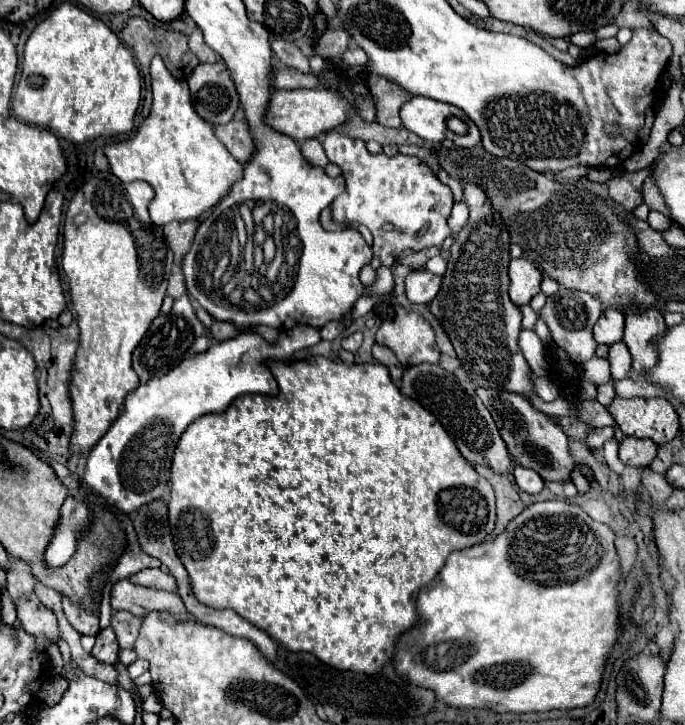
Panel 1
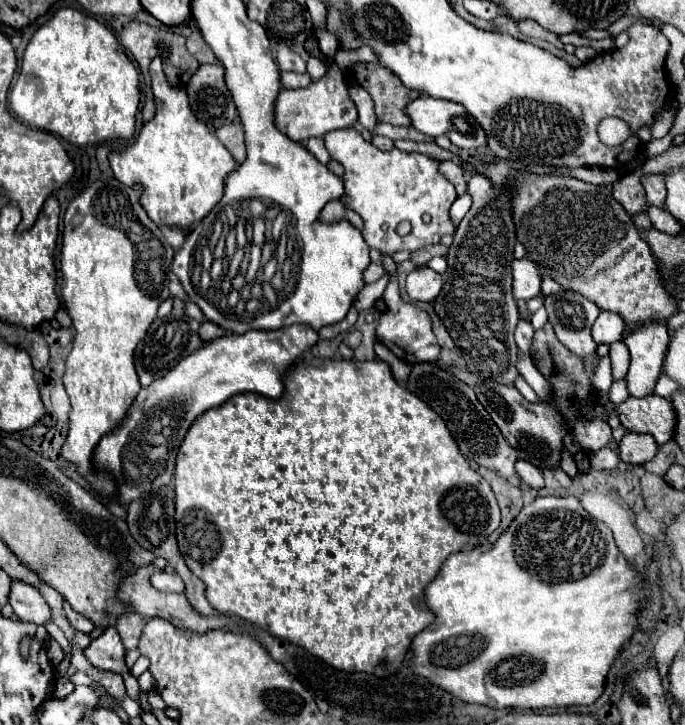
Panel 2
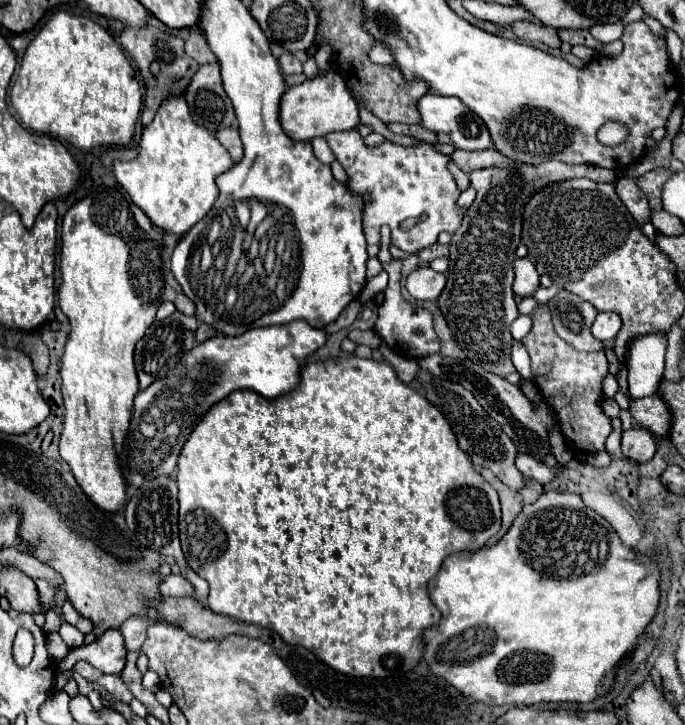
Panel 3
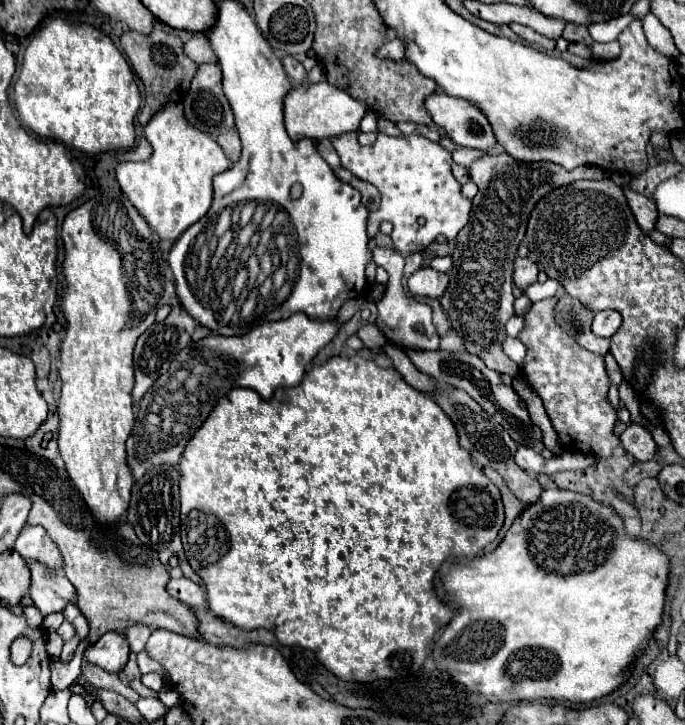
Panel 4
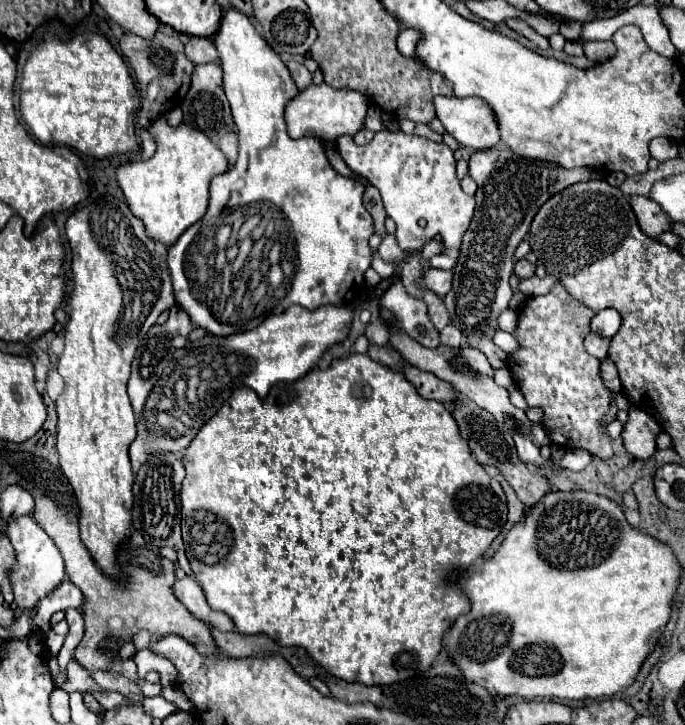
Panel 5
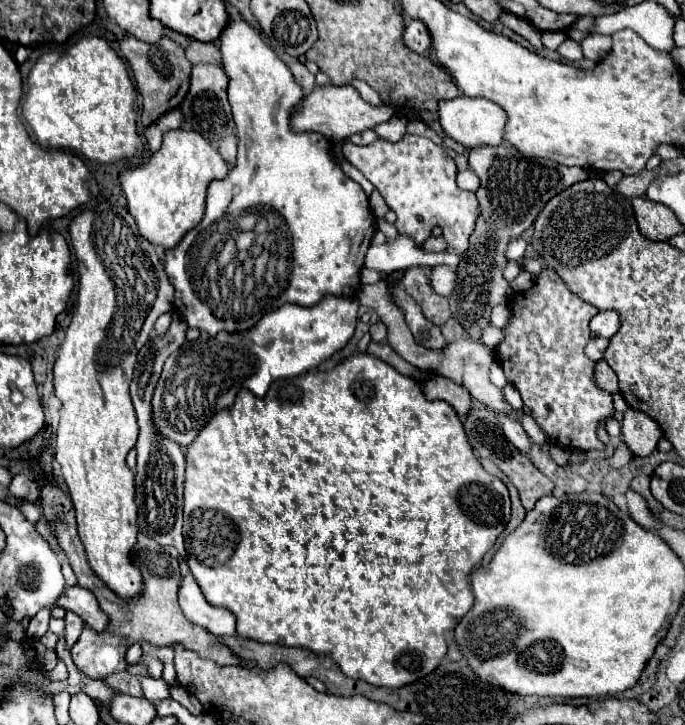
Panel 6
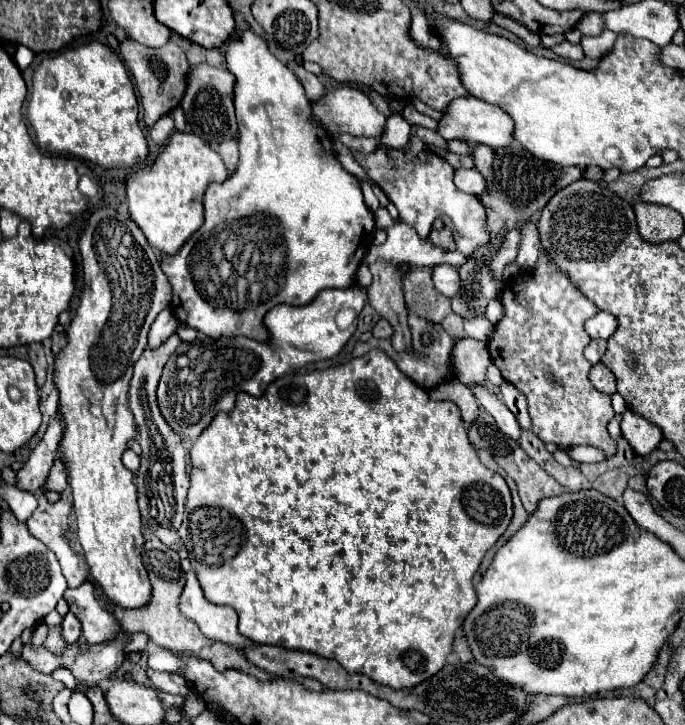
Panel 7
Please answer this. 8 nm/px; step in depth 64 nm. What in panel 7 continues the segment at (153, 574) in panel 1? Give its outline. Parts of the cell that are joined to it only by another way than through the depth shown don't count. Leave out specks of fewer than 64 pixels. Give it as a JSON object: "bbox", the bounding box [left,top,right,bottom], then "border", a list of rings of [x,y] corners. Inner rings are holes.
{"bbox":[180,570,254,648],"border":[[[190,570],[186,574],[186,586],[180,596],[180,610],[194,624],[198,624],[198,628],[204,632],[204,636],[208,636],[212,640],[230,644],[234,648],[240,648],[240,646],[246,648],[246,646],[254,644],[252,640],[244,638],[238,632],[238,628],[236,628],[238,616],[230,606],[216,606],[204,598],[194,570]]]}

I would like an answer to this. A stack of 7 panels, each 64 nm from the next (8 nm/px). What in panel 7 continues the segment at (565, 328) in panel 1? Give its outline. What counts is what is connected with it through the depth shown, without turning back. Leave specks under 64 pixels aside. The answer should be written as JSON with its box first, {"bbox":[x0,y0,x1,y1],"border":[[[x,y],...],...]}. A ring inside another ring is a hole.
{"bbox":[584,340,606,364],"border":[[[592,340],[592,342],[586,346],[584,356],[586,356],[586,360],[588,360],[590,364],[598,364],[600,358],[602,358],[602,354],[604,354],[604,350],[606,350],[606,340]]]}

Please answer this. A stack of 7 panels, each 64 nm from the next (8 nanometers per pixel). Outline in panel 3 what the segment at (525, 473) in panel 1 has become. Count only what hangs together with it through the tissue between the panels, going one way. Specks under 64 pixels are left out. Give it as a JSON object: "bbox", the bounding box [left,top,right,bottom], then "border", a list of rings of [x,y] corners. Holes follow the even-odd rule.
{"bbox":[516,454,554,486],"border":[[[518,454],[518,458],[516,458],[516,468],[524,474],[524,478],[534,480],[534,482],[538,482],[538,484],[542,484],[542,486],[546,486],[546,484],[554,478],[554,472],[552,472],[546,464],[538,462],[536,458],[532,458],[532,456],[528,456],[528,454]]]}

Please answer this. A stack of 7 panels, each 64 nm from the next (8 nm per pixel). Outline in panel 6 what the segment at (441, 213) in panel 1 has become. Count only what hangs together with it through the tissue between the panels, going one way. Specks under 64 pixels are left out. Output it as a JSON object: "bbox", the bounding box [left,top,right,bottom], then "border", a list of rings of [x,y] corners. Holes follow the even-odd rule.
{"bbox":[344,134,478,252],"border":[[[406,134],[400,142],[388,142],[386,138],[376,138],[368,146],[356,146],[344,140],[344,158],[358,168],[382,194],[388,208],[396,212],[396,228],[404,236],[412,236],[416,244],[424,244],[432,236],[436,226],[442,228],[442,236],[448,250],[466,252],[468,238],[474,232],[478,218],[478,202],[472,192],[464,192],[456,184],[456,164],[448,154],[446,146],[438,146],[424,136]]]}

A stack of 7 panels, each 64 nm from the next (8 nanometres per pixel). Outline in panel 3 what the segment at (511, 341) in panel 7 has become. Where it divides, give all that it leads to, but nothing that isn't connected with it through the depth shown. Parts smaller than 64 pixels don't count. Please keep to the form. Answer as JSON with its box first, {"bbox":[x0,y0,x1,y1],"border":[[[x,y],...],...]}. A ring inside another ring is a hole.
{"bbox":[524,304,612,452],"border":[[[540,304],[532,314],[532,330],[524,338],[524,346],[532,360],[532,372],[536,374],[538,388],[548,402],[548,406],[556,412],[560,422],[560,430],[568,444],[582,452],[598,452],[604,450],[606,438],[612,432],[610,418],[602,412],[602,378],[608,372],[608,362],[604,352],[576,352],[570,344],[566,344],[552,328],[550,312],[546,304]]]}

